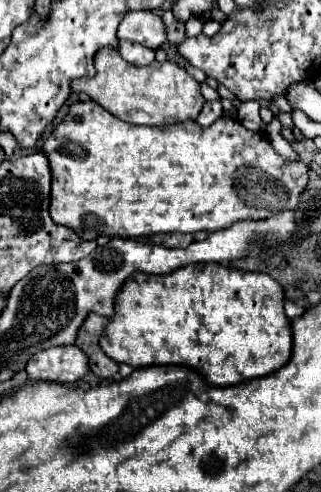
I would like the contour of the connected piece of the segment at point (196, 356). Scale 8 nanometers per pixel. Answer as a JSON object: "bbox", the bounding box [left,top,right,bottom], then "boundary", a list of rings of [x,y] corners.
{"bbox":[99,266,293,386],"boundary":[[[185,266],[171,274],[133,274],[115,300],[115,316],[99,344],[119,364],[133,368],[187,366],[197,370],[207,384],[235,386],[243,380],[263,378],[285,366],[293,350],[291,320],[283,310],[285,292],[277,280],[259,272],[243,272],[219,266]]]}

